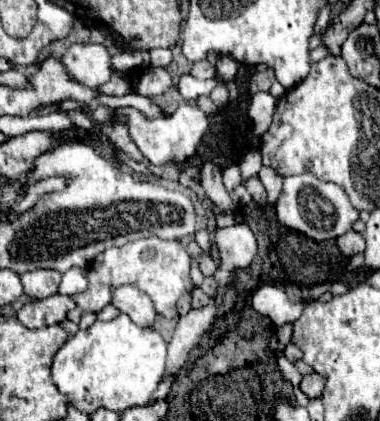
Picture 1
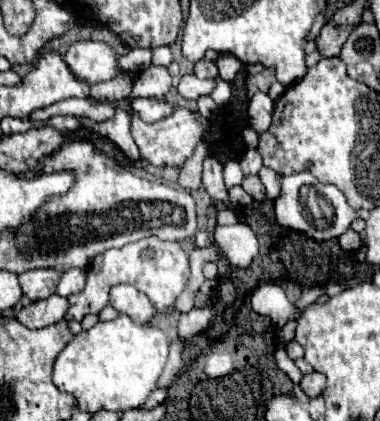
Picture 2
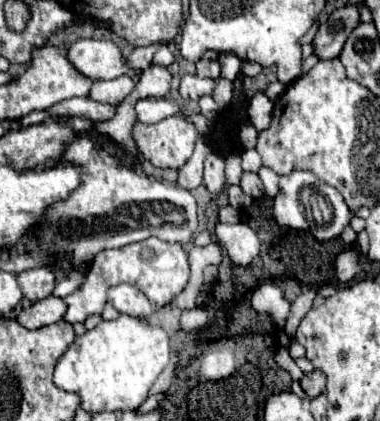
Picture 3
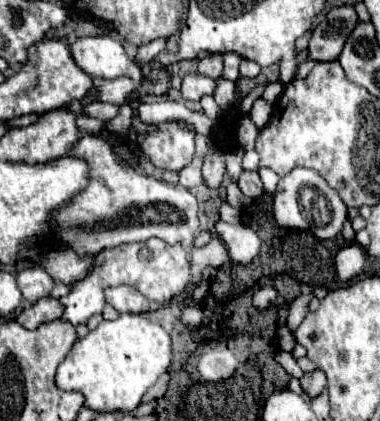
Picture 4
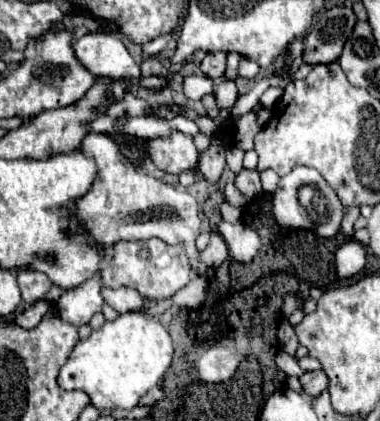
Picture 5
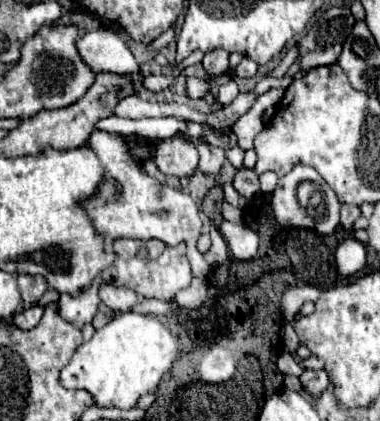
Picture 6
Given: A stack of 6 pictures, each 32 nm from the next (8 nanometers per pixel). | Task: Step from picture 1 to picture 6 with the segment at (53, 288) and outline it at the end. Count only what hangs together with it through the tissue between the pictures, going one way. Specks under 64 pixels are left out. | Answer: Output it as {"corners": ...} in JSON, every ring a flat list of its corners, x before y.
{"corners":[[18,274,18,288,20,288,24,304,34,306,42,298,42,294,48,290,48,282,44,276]]}

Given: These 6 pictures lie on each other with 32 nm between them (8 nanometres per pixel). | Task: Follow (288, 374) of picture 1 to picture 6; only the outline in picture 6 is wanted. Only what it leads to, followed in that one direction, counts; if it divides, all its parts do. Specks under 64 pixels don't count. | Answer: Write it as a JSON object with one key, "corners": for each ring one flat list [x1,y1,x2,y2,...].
{"corners":[[284,352,284,354,280,354,278,356,278,368,284,372,284,374,290,374,290,376,300,376,304,370,300,368,300,364,288,354,288,352]]}

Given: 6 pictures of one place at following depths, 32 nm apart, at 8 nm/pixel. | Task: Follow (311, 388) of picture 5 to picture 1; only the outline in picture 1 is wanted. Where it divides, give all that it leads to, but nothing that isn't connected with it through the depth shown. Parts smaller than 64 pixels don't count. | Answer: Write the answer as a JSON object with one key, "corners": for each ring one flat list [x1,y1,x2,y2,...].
{"corners":[[312,372,312,374,308,374,308,376,302,378,302,382,300,382,300,390,312,400,312,398,318,398,318,396,322,394,324,384,326,384,326,380,324,380,320,374]]}

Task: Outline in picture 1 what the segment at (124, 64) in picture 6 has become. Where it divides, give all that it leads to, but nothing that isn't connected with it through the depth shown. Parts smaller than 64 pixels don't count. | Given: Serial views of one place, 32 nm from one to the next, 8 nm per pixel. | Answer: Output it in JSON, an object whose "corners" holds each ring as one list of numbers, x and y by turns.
{"corners":[[72,44,62,56,68,76,90,88,98,88,110,78,112,68,108,62,110,54,100,44]]}

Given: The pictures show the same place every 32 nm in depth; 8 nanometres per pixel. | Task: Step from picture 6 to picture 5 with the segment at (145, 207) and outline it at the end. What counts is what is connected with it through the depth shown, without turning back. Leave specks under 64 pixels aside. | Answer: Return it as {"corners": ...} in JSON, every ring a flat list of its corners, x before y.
{"corners":[[88,134,78,152,96,160,96,180,92,188,76,200,72,216,84,224,88,236,92,236,92,248,114,246,120,240,136,242,148,238,160,238,166,244,184,244,188,252,194,252,194,240,200,234,198,204,186,188,170,186,152,176,138,174,128,158,120,154,120,148,106,134]]}

